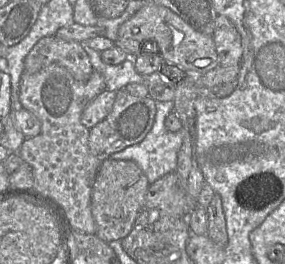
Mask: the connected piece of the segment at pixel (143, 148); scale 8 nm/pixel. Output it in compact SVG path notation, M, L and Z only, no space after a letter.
M157 101L154 124L146 137L138 144L111 154L108 159L134 161L147 177L149 184L176 171L182 136L181 130L170 132L165 126L166 117L171 112L174 112L173 101Z

